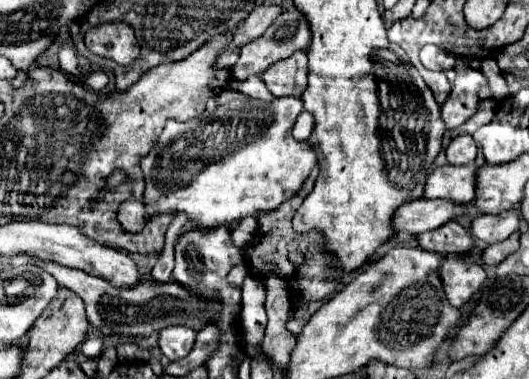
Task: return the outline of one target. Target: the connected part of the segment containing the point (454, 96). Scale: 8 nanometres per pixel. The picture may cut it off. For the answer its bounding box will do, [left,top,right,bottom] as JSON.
[442,64,488,130]

